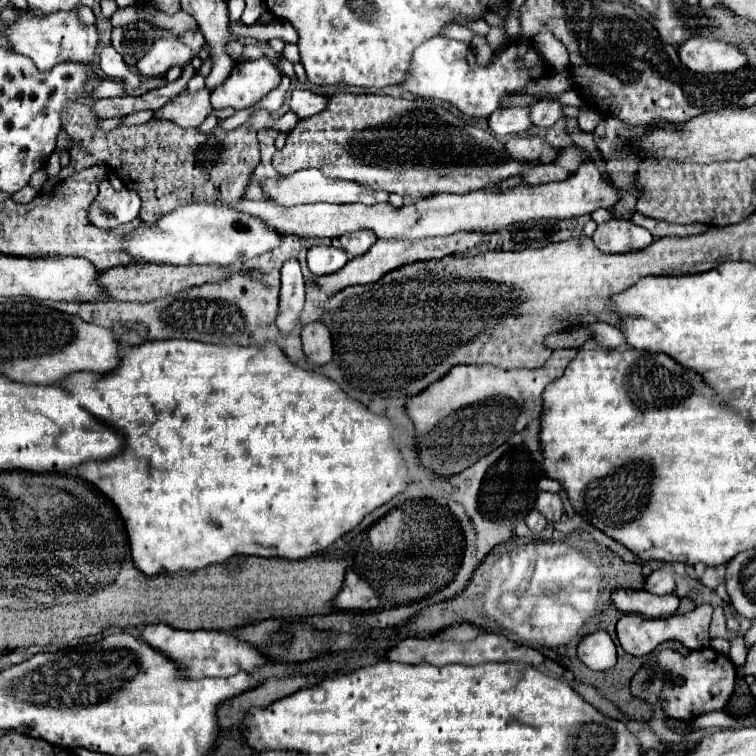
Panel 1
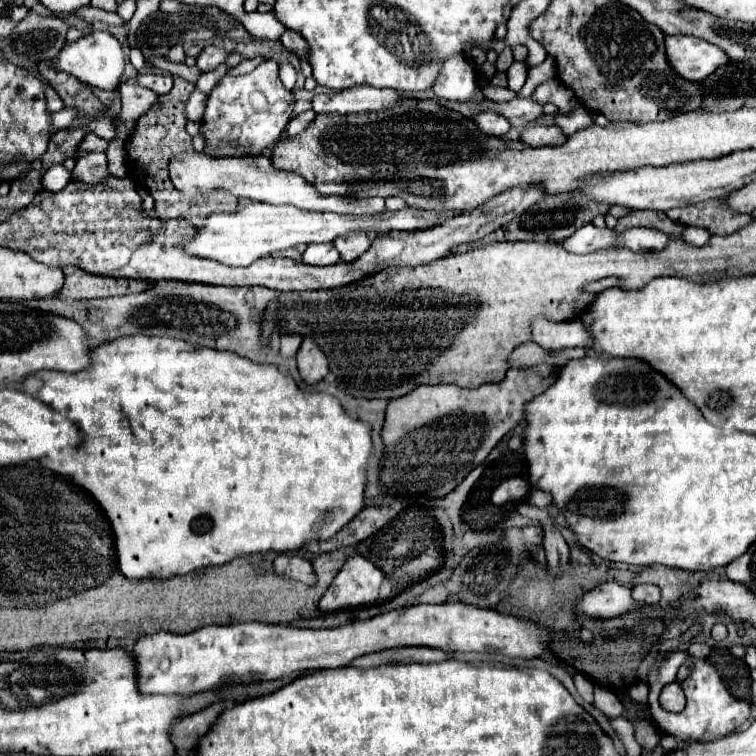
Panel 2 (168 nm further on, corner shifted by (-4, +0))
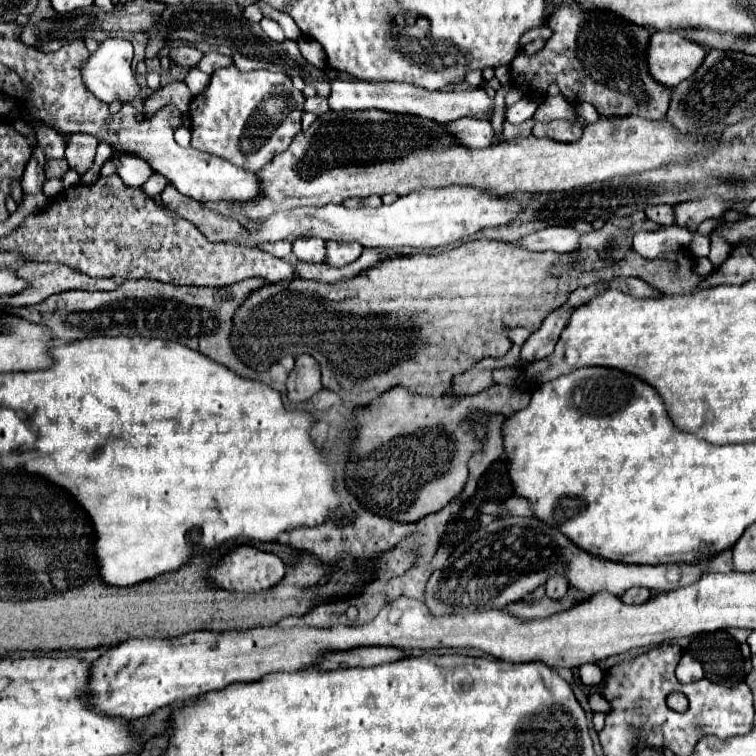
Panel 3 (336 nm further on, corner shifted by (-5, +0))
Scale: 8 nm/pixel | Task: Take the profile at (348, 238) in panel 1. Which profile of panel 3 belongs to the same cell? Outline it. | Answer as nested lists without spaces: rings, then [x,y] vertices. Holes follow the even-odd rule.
[[[328,241],[328,243],[326,243],[326,249],[328,249],[326,261],[328,261],[330,265],[340,265],[340,267],[344,267],[344,265],[356,261],[356,259],[360,257],[360,253],[362,253],[364,247],[360,247],[360,245],[356,245],[356,243],[344,245],[344,243],[338,243],[338,241]]]

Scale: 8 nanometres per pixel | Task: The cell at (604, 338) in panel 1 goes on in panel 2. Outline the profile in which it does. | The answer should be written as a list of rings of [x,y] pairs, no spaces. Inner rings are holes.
[[[535,317],[531,321],[531,341],[545,349],[559,351],[567,347],[585,347],[589,337],[579,319],[557,323],[545,317]]]

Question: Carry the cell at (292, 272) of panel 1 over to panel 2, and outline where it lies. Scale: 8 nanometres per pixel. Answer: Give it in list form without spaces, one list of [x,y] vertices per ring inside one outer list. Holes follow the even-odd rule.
[[[283,335],[281,337],[281,355],[283,357],[291,357],[291,355],[295,355],[297,353],[297,349],[299,349],[299,345],[301,345],[301,337],[299,335]]]

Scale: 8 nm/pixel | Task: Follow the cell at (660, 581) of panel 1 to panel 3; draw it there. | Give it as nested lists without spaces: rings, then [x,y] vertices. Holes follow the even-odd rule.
[[[632,587],[620,599],[624,603],[628,603],[628,605],[632,605],[632,603],[644,603],[644,601],[650,599],[650,591],[646,587]]]

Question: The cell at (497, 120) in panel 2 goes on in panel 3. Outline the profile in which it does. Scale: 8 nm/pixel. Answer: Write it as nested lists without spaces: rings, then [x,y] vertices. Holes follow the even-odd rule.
[[[482,119],[452,121],[452,123],[448,123],[448,131],[456,133],[456,137],[460,137],[460,141],[464,141],[464,145],[468,145],[472,149],[484,149],[484,147],[492,145],[496,139],[496,131],[494,131],[492,123],[482,121]]]

